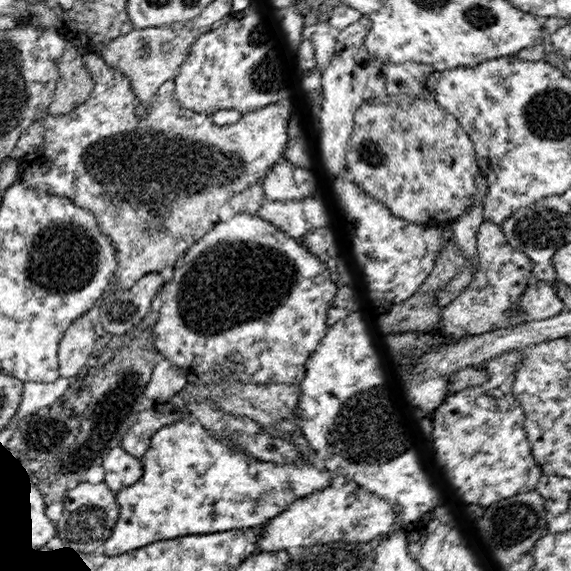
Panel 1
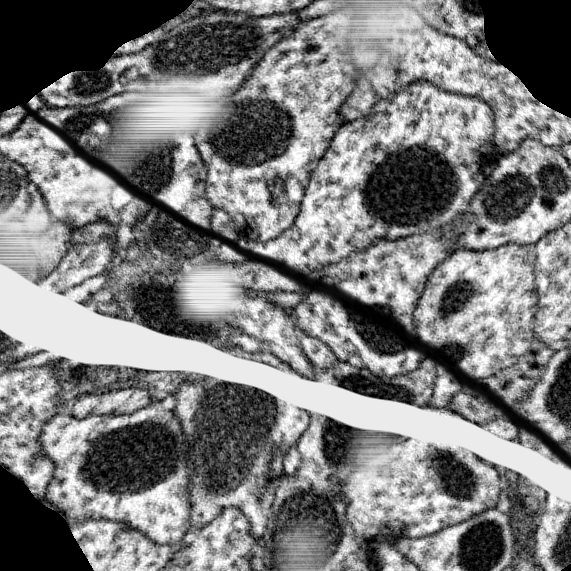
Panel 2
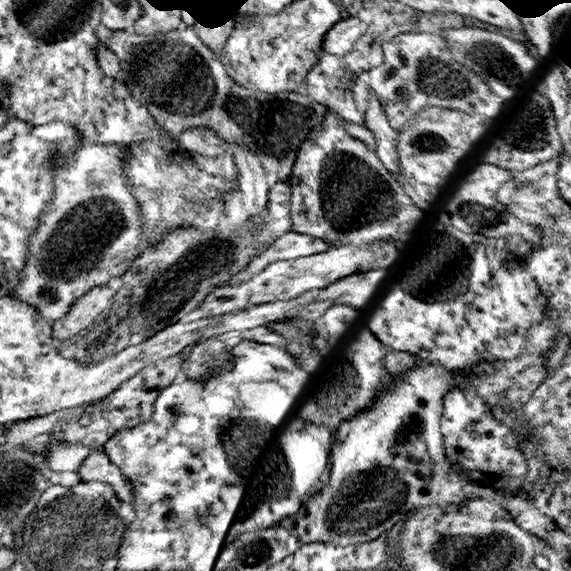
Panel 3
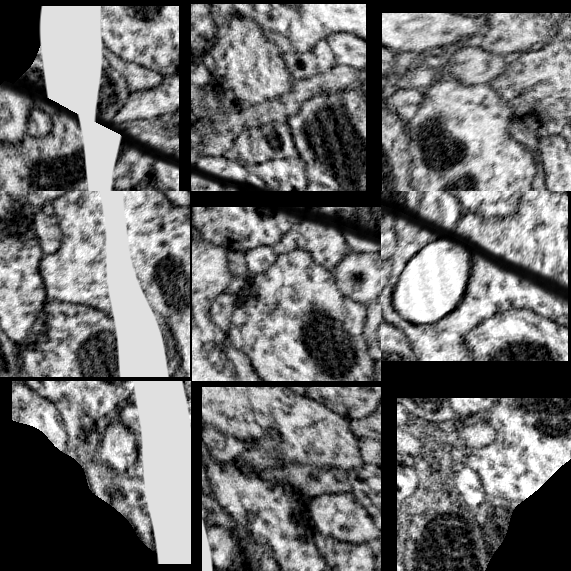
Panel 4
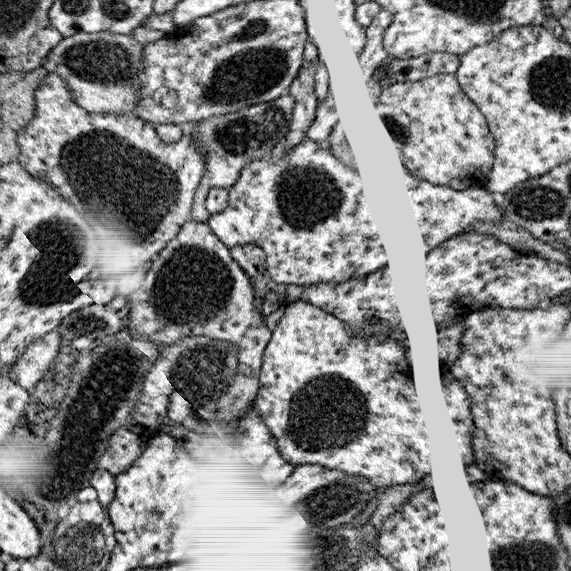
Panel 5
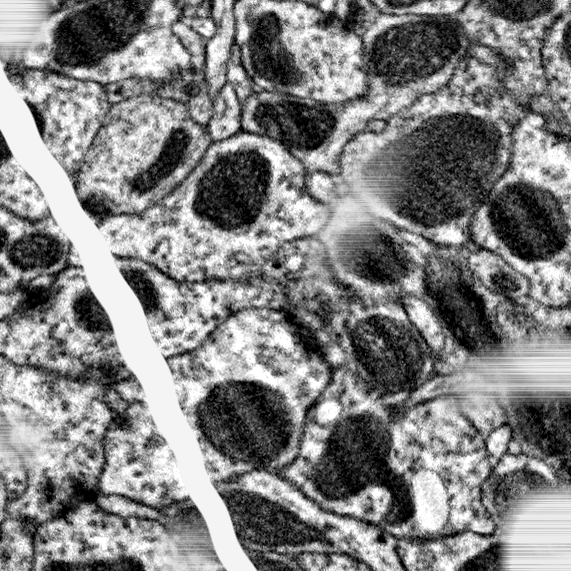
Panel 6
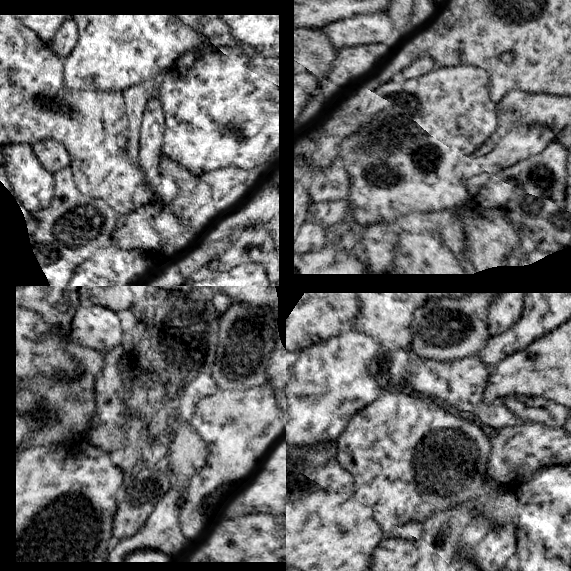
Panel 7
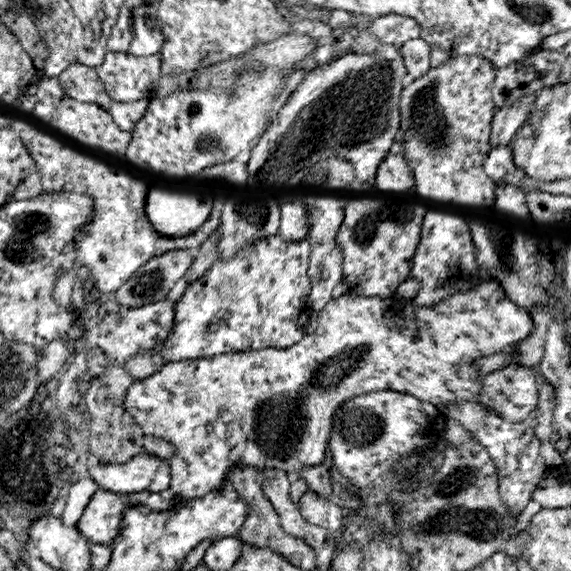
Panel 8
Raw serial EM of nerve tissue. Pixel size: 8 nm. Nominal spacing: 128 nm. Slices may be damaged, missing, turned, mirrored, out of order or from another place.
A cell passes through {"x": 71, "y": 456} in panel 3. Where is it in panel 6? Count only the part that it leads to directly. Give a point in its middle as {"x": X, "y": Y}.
{"x": 483, "y": 409}

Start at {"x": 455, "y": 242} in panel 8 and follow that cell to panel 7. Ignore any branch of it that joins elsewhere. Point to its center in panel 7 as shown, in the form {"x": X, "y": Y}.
{"x": 151, "y": 149}

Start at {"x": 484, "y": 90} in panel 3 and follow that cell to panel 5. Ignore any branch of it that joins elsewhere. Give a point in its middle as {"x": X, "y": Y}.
{"x": 375, "y": 70}

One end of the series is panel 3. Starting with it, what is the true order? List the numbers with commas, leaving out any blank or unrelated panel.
3, 2, 6, 5, 1, 7, 4, 8

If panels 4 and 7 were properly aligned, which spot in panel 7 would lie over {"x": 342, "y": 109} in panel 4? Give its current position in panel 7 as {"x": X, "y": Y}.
{"x": 307, "y": 180}

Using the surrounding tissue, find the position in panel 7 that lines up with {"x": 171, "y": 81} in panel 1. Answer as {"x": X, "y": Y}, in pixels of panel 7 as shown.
{"x": 494, "y": 98}

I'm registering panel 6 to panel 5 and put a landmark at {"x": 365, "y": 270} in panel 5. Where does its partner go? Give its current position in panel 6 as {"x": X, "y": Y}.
{"x": 176, "y": 283}

